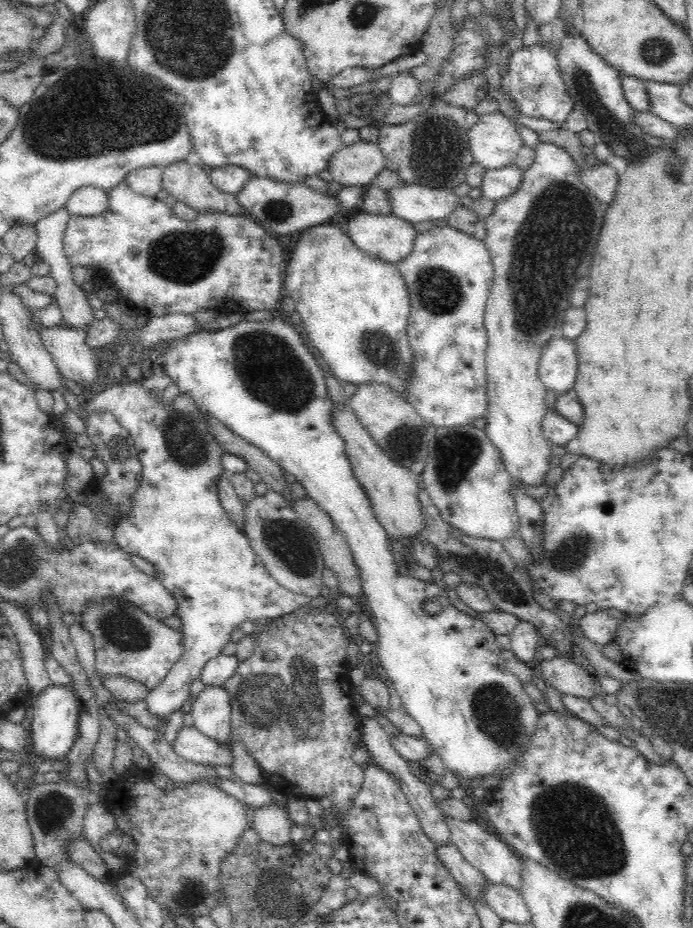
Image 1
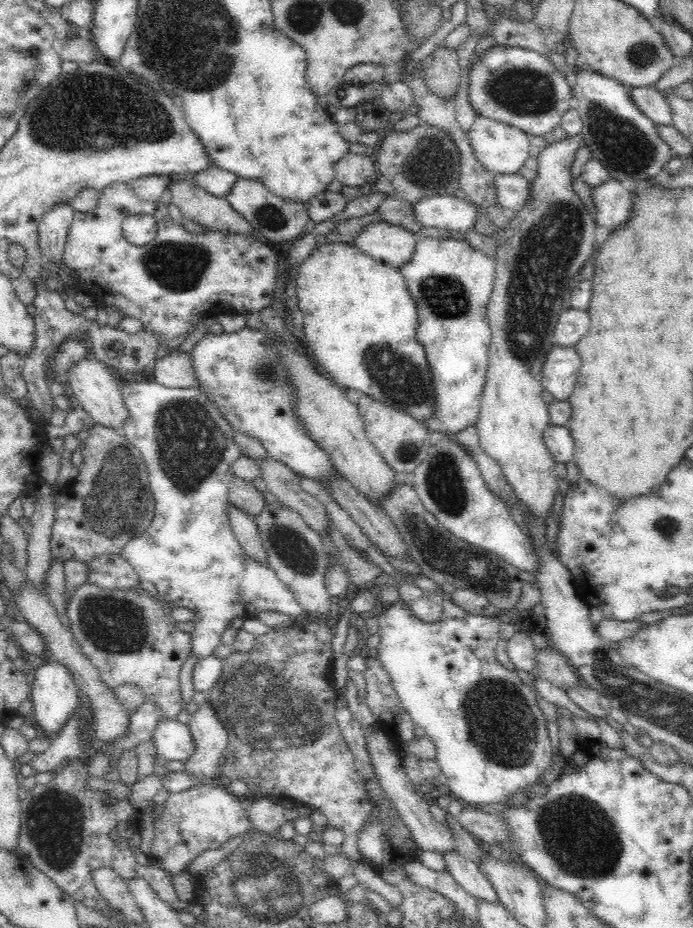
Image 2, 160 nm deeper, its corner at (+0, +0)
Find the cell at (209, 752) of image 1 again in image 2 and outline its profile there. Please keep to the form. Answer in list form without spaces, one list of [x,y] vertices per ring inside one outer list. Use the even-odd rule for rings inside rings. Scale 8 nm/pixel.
[[[162,718],[158,720],[151,740],[156,756],[163,760],[184,761],[193,754],[193,739],[186,723],[177,719]]]

